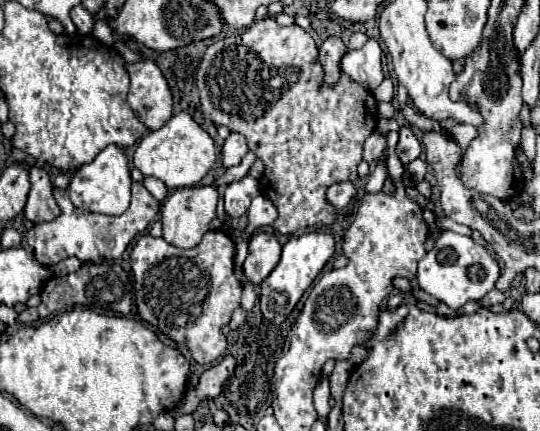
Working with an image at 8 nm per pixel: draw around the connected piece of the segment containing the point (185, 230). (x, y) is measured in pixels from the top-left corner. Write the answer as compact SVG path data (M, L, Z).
M193 186L193 188L181 188L181 190L175 190L175 194L171 194L165 202L163 202L163 208L161 208L161 222L163 222L163 240L177 246L177 248L195 248L203 234L209 230L209 224L211 220L217 216L215 208L217 208L217 200L219 200L219 194L213 186Z

